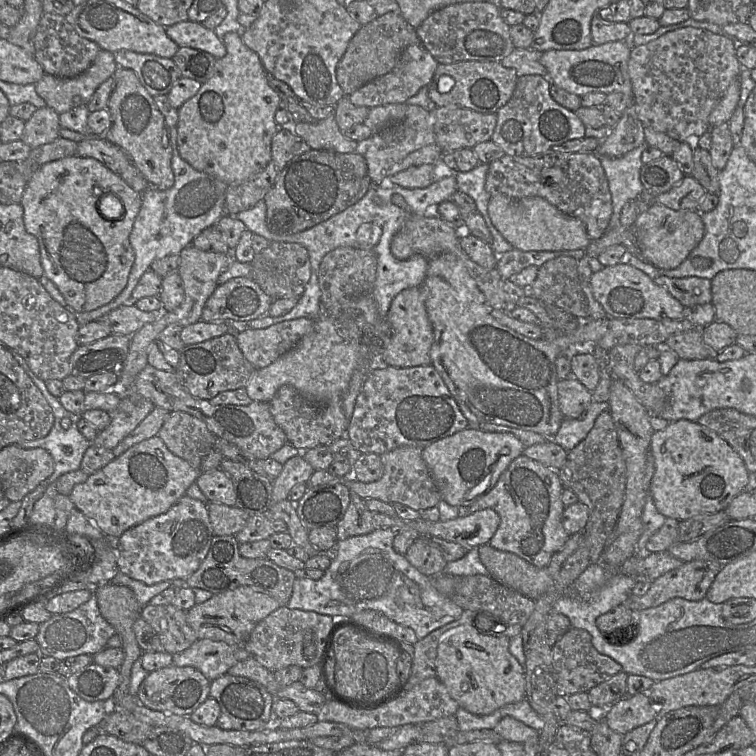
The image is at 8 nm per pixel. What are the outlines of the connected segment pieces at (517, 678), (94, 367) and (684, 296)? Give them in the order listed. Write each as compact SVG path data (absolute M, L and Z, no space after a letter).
M469 624L448 629L440 637L435 660L436 677L445 685L458 705L476 715L489 715L508 704L525 699L526 679L524 667L509 651L509 638L486 635Z
M112 333L90 344L79 345L70 358L72 374L87 379L108 371L119 372L129 351L130 337Z
M663 275L653 281L665 288L685 307L711 303L711 280L699 277L669 278Z

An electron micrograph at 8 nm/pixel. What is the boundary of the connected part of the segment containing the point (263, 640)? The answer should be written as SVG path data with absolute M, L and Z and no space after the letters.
M280 606L257 623L242 647L270 671L293 665L306 669L321 663L340 621L328 615Z

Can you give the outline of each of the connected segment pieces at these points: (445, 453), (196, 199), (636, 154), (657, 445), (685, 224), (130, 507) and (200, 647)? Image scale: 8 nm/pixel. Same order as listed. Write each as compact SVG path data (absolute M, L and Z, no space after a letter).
M468 427L423 447L422 458L436 483L441 500L459 507L469 505L486 494L509 464L522 455L524 448L523 443L510 433L493 433Z
M168 127L168 132L172 148L171 167L175 177L174 184L171 188L166 190L158 190L156 188L150 187L148 190L142 193L143 198L141 209L135 219L133 229L129 237L130 243L135 252L135 261L130 271L127 285L123 291L110 303L91 311L78 312L68 308L66 305L61 305L75 316L80 325L84 325L90 321L98 320L109 313L111 310L126 304L130 300L132 291L136 287L140 278L146 271L150 269L151 264L155 260L169 254L179 254L185 247L192 245L192 241L197 235L199 235L204 229L216 224L216 222L226 213L225 200L228 185L216 177L194 169L188 162L183 160L179 155L176 145L176 127Z
M643 143L619 157L599 156L608 180L613 205L608 229L622 226L619 224L622 208L628 201L638 198L644 191L640 180L640 170L644 164L641 156L647 147L649 145Z
M671 421L665 429L654 431L649 451L655 464L649 492L657 511L666 518L684 521L724 510L749 481L749 471L737 452L714 431L694 421Z
M652 203L640 213L633 225L634 242L641 255L659 269L677 268L700 243L705 227L700 213L693 210L674 210Z
M154 436L135 444L104 468L89 475L87 481L76 485L68 497L75 508L89 518L104 535L118 539L126 530L167 512L186 495L187 489L201 473L200 469L174 455L160 437Z
M197 639L188 649L173 655L174 666L193 667L209 681L227 674L234 663L234 647L211 639Z

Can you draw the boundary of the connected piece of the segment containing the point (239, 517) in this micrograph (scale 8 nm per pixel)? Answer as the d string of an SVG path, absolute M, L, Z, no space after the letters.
M208 502L209 519L216 536L235 535L242 530L250 517L237 507Z

